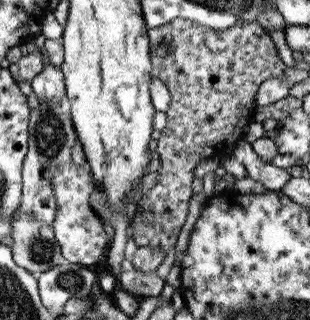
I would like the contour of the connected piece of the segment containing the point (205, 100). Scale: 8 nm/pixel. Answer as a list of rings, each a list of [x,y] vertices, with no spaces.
[[[176,18],[160,27],[148,28],[147,34],[150,40],[151,77],[162,80],[171,93],[166,127],[153,146],[164,168],[162,173],[166,173],[166,181],[160,181],[162,193],[156,187],[152,187],[143,195],[144,201],[140,209],[146,207],[146,203],[150,203],[150,207],[146,207],[146,213],[132,213],[128,237],[132,237],[132,241],[135,241],[138,247],[158,248],[164,255],[168,255],[170,247],[176,245],[181,227],[188,216],[190,198],[194,195],[192,181],[195,179],[196,165],[213,156],[222,159],[232,156],[232,150],[244,139],[248,125],[254,121],[252,117],[258,106],[255,95],[260,84],[268,79],[279,79],[287,66],[279,57],[278,47],[270,37],[269,31],[262,28],[258,22],[236,22],[232,27],[221,30],[197,24],[192,20]]]

